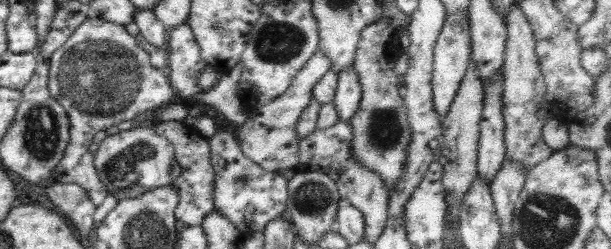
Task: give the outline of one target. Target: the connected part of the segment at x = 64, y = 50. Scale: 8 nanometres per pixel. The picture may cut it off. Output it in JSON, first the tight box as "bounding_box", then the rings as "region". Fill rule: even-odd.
{"bounding_box":[47,18,176,224],"region":[[[87,18],[73,35],[51,55],[47,86],[50,96],[65,109],[69,119],[69,142],[60,163],[54,168],[56,182],[75,183],[85,189],[96,205],[94,222],[101,224],[116,206],[117,200],[100,181],[93,154],[88,150],[94,135],[123,119],[157,115],[174,101],[176,91],[166,70],[150,64],[150,54],[124,26],[106,19]]]}

